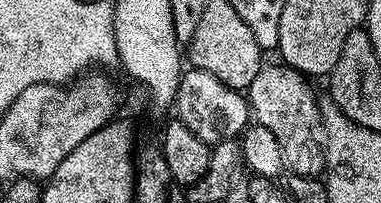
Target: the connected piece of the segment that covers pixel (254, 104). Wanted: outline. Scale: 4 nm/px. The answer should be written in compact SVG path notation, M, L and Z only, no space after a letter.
M267 63L256 74L248 90L248 103L253 119L268 126L282 151L282 162L295 175L318 178L326 167L326 149L322 131L320 103L310 89L311 81L294 68L281 63Z

